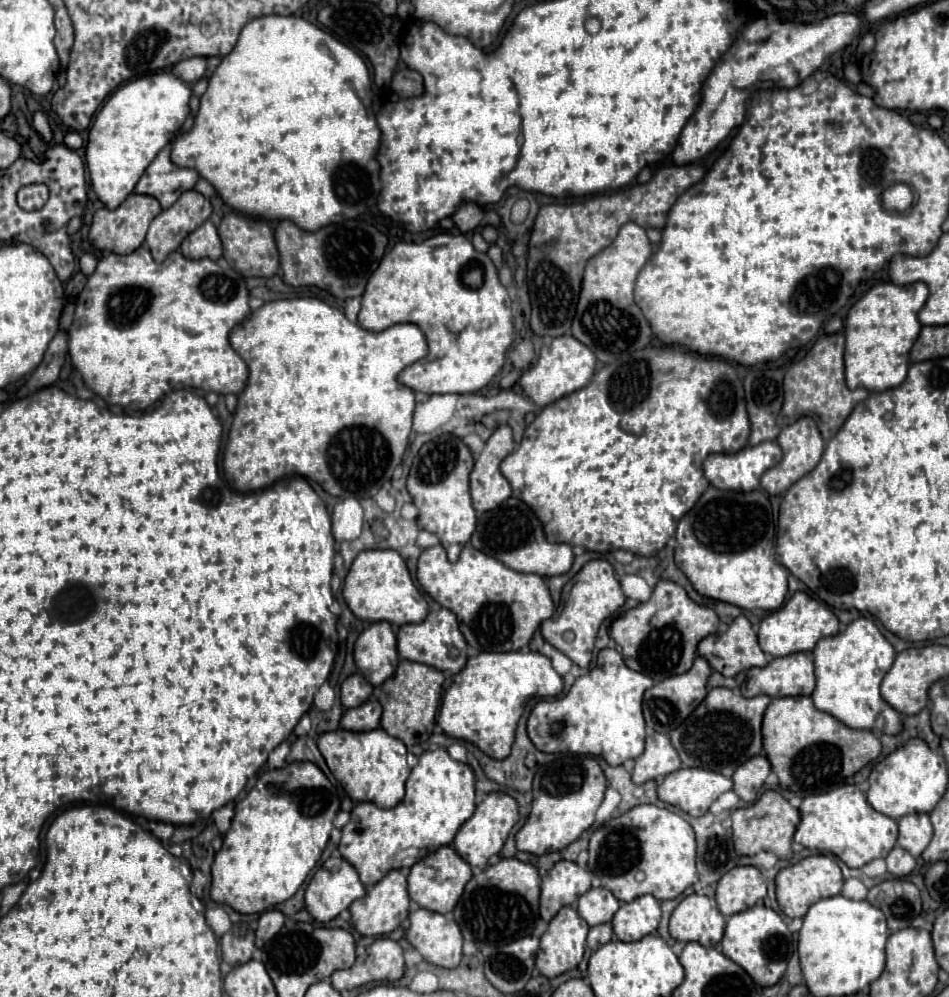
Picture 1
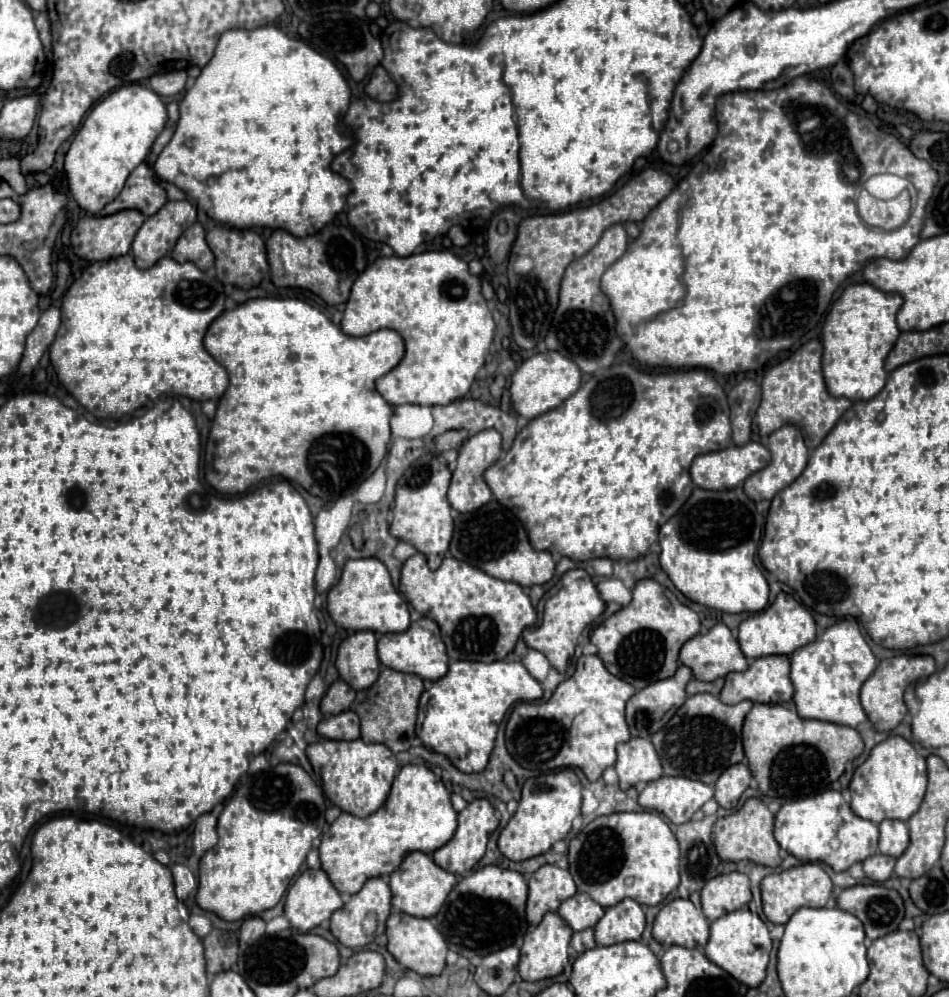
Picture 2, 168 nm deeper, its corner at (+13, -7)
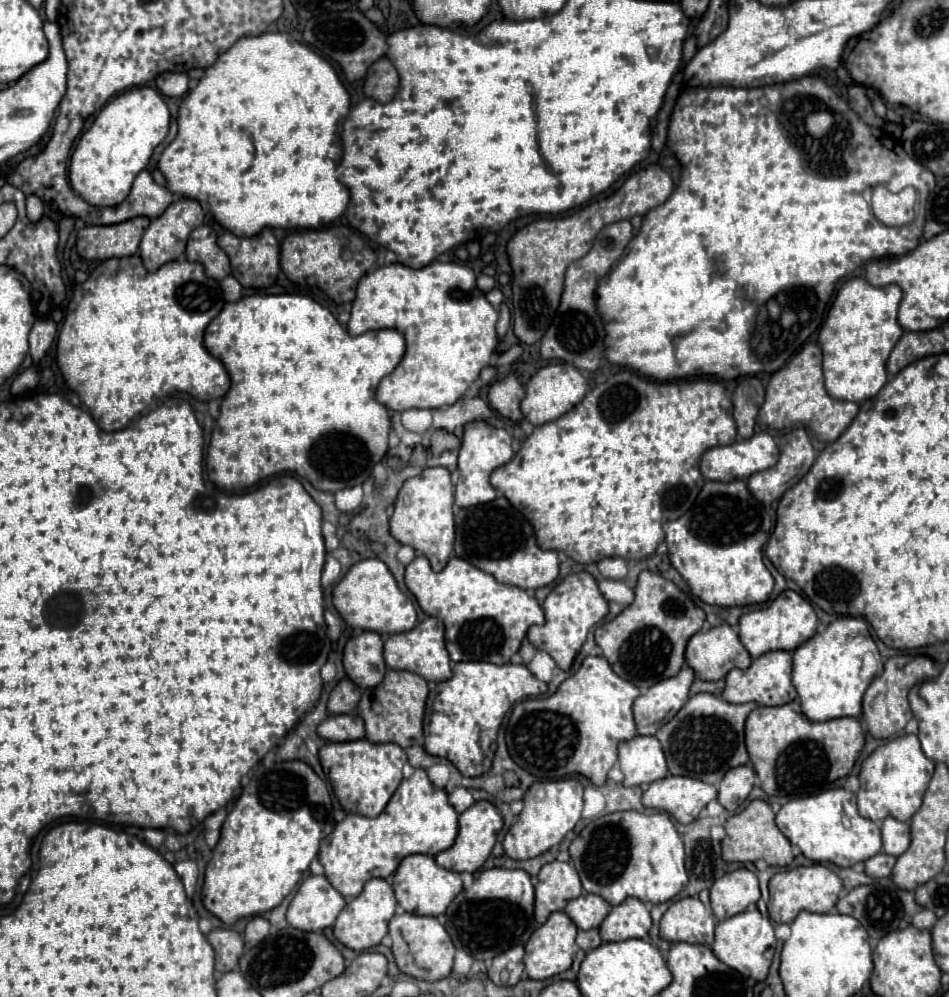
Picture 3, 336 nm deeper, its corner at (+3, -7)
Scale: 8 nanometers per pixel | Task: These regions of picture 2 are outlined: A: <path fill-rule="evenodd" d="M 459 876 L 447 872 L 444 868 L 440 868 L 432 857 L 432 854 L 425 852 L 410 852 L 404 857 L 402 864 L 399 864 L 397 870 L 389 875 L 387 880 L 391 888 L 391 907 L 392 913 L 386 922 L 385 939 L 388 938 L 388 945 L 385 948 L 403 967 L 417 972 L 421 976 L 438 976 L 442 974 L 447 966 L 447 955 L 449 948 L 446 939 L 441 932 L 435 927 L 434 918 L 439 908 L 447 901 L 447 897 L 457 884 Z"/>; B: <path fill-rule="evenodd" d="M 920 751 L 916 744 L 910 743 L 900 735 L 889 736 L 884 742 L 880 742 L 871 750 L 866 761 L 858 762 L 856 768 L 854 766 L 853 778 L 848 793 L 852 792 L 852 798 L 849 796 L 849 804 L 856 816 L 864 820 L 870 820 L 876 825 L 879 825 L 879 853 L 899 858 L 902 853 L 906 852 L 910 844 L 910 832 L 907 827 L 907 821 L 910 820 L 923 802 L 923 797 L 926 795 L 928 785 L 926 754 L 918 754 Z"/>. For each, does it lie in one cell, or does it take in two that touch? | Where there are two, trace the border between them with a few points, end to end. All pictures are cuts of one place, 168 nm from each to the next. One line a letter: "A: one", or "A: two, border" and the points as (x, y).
A: two, border (392, 910), (401, 910), (410, 915), (433, 920)
B: two, border (906, 821), (885, 818), (879, 825)

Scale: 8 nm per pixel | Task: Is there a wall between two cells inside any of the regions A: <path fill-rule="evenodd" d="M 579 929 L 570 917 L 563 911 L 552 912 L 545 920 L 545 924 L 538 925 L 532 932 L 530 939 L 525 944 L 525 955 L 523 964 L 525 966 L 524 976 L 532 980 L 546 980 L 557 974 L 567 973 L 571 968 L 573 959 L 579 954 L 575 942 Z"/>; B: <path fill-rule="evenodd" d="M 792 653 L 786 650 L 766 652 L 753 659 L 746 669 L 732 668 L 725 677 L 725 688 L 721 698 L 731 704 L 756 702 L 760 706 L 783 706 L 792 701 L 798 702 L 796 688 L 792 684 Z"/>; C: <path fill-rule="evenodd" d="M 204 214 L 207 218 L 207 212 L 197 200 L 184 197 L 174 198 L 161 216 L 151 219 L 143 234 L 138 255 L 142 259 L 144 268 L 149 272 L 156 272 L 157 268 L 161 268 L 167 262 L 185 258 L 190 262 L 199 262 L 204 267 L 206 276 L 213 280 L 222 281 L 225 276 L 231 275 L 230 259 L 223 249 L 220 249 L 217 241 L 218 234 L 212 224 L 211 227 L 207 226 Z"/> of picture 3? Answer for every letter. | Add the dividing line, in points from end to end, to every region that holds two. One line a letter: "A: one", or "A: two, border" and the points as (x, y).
A: one
B: one
C: two, border (204, 223), (195, 227), (189, 234), (186, 240), (184, 257)

